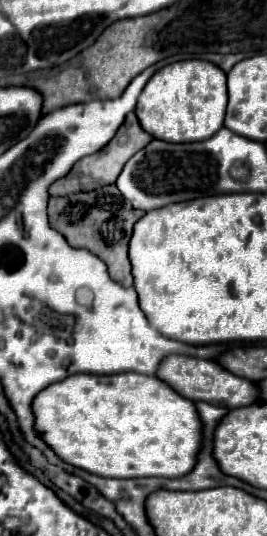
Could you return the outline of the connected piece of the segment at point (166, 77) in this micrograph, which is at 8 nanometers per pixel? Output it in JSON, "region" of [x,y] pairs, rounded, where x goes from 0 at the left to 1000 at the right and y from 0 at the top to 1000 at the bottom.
{"region":[[[682,112],[599,127],[517,183],[509,216],[532,239],[592,261],[712,265],[779,261],[839,231],[846,213],[846,138],[772,112]]]}

